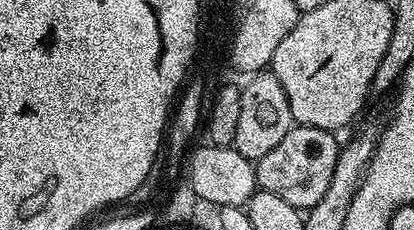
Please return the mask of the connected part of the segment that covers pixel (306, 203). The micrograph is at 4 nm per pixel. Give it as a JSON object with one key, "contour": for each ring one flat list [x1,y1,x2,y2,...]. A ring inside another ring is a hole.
{"contour":[[305,124,294,126,286,138,282,138,282,142,278,142,278,146,266,154,266,158,255,161,257,185,263,191,278,194,278,198,282,198,282,202,290,202,290,206,301,210,313,208,321,200,322,194,326,194,330,177,334,175,334,162,338,162,342,147,341,141,336,141,336,138,336,132]]}

